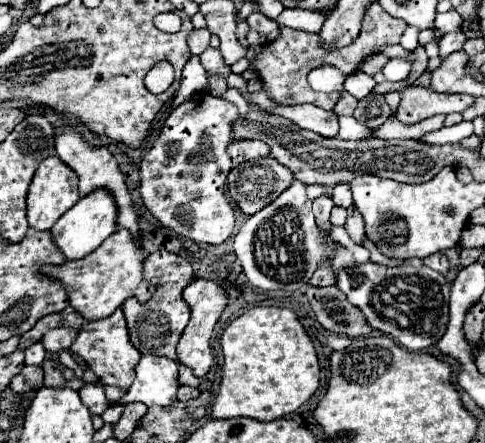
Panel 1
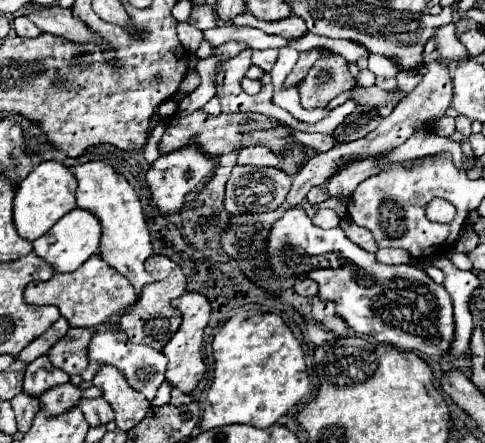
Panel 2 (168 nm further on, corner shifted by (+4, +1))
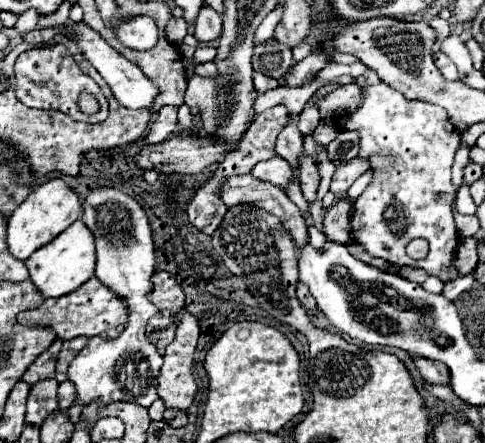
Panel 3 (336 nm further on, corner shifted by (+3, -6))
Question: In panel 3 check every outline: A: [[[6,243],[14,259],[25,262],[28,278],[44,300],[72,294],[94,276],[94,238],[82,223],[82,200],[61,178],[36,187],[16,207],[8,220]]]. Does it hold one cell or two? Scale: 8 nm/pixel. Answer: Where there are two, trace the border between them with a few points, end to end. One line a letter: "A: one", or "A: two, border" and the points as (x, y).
A: two, border (81, 218), (67, 226), (55, 238), (24, 261)

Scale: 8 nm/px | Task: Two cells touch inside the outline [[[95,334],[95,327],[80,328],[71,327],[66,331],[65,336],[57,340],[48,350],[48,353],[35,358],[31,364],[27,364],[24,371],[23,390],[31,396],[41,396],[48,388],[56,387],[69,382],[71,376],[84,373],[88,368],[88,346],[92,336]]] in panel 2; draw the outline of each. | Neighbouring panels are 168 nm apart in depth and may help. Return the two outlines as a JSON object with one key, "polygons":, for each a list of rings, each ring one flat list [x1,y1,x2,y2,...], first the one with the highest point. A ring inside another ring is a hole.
{"polygons":[[[71,327,65,336,52,345,45,356,55,368,66,372,68,376,81,375,88,368,88,346,94,334,95,327]],[[38,356,24,371,23,390,31,396,41,396,48,388,69,382,71,376,55,368,47,356]]]}

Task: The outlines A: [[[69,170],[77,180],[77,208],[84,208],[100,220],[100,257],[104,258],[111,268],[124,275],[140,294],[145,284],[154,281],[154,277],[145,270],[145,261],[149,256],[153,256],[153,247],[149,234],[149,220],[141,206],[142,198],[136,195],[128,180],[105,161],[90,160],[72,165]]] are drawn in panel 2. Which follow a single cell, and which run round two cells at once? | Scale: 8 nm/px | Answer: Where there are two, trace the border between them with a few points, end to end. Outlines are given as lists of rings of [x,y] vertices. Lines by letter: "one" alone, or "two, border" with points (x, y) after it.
A: one

